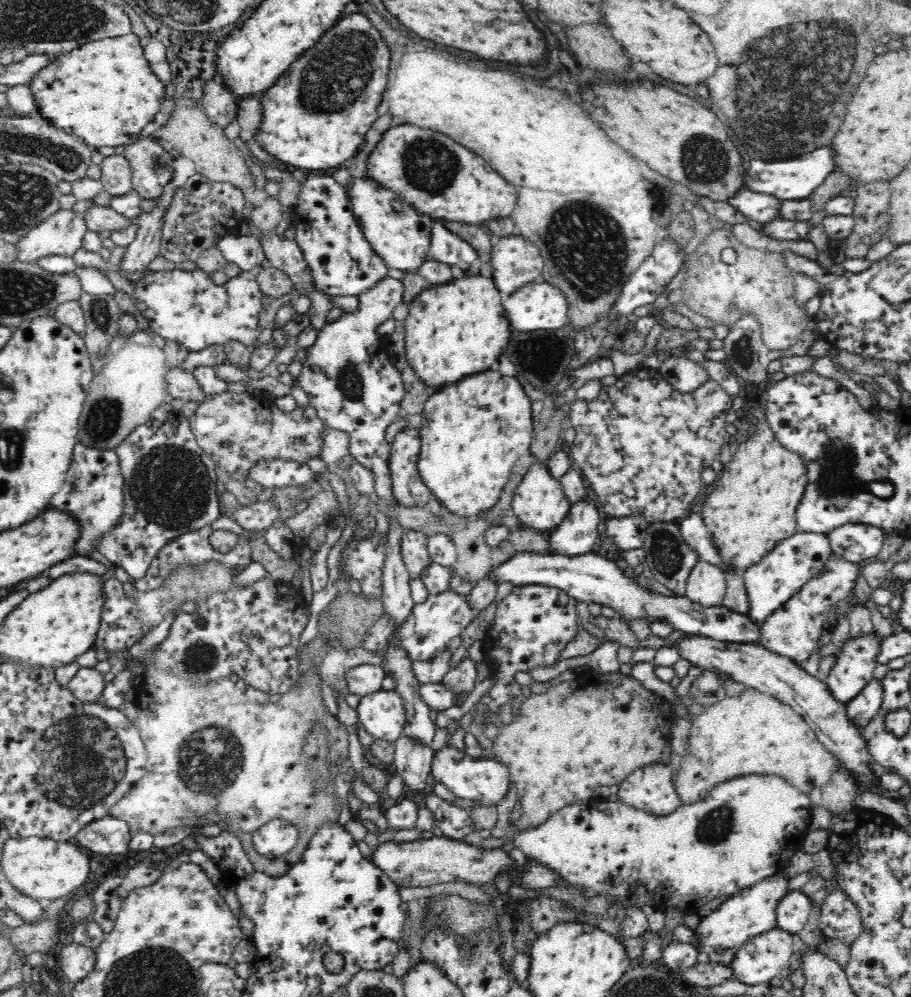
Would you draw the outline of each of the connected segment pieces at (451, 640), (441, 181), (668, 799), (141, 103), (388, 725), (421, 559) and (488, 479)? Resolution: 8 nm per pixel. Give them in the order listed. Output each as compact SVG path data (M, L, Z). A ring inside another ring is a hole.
M448 591L437 595L427 594L425 599L416 601L412 614L403 624L400 644L410 653L413 661L431 661L440 653L457 648L461 630L473 621L474 611L464 597Z
M410 125L390 127L383 132L381 139L375 143L373 151L367 158L367 177L372 178L388 190L392 190L393 193L404 198L406 202L414 206L416 211L430 216L432 219L437 221L443 219L451 222L464 222L472 225L481 225L484 221L498 219L499 217L509 217L517 204L516 186L511 182L508 182L505 178L502 178L502 176L500 176L493 168L490 168L490 165L486 161L483 161L476 153L464 148L464 146L460 146L460 143L454 141L454 139L450 139L438 132L424 130Z
M644 763L613 790L613 797L646 813L669 816L683 804L675 787L675 763Z
M135 33L114 38L104 38L94 42L85 42L59 55L48 57L48 62L40 66L26 82L26 87L32 92L37 114L44 117L50 125L57 129L64 129L77 136L91 149L113 152L117 146L123 146L147 128L153 128L155 114L165 99L165 84L154 76L146 58L142 56L144 37Z
M387 687L359 701L360 725L373 740L394 743L403 732L405 711L401 697Z
M403 529L400 534L400 559L412 581L418 581L422 569L431 562L427 540L428 537L418 530Z
M500 372L476 374L476 378L468 376L446 388L448 390L439 389L438 392L432 392L426 399L422 412L424 423L418 430L421 446L417 471L429 489L433 503L441 511L459 519L471 520L492 510L500 502L513 468L522 456L528 455L535 432L531 394L516 378L502 376Z

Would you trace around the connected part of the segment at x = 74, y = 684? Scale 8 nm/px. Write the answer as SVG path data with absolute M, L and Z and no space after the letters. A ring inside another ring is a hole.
M79 667L67 688L76 699L95 703L101 696L107 678L95 667Z

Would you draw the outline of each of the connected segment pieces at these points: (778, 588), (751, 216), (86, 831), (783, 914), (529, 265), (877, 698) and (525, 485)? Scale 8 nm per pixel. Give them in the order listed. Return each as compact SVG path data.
M798 532L783 540L762 561L742 572L742 583L745 585L748 597L748 610L744 616L748 617L752 624L760 626L820 570L821 563L831 551L825 534Z
M746 188L736 190L736 193L724 202L754 225L776 219L780 207L778 199L754 193Z
M105 815L84 826L74 840L78 840L78 845L90 855L96 852L102 856L112 856L128 851L126 846L130 842L131 835L124 822Z
M796 886L792 887L776 904L777 927L796 935L808 922L810 906L810 897Z
M519 235L495 239L490 269L502 300L524 285L542 281L544 262L533 243Z
M880 673L872 680L858 698L852 700L847 706L848 721L862 730L866 728L880 711L883 690L881 689Z
M539 459L530 463L524 478L521 478L520 484L513 492L510 506L511 512L520 520L522 527L528 526L545 533L557 527L571 509L570 501L563 492L559 479L551 473L546 461Z

